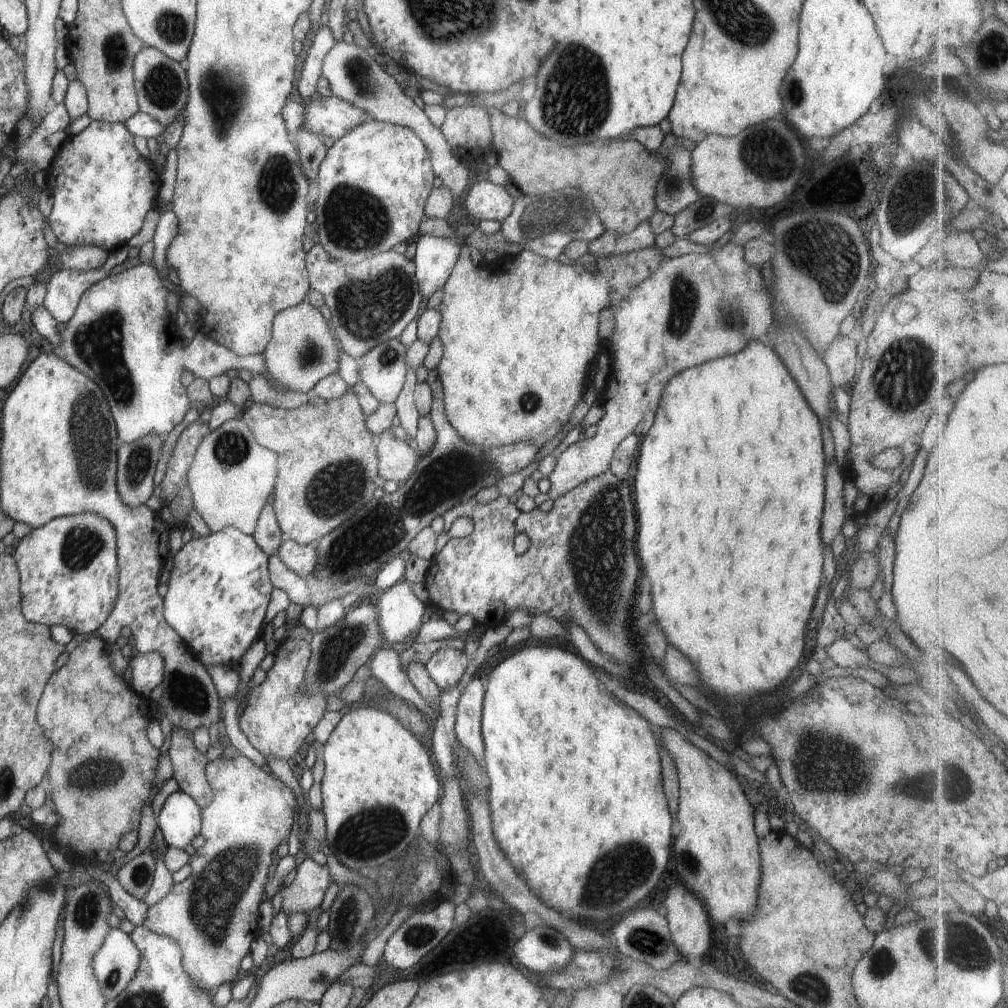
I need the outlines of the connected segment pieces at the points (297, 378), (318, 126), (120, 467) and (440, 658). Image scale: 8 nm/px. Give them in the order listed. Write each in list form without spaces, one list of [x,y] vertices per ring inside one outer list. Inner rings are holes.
[[[302,302],[274,316],[272,337],[262,352],[262,360],[266,362],[266,376],[271,376],[275,385],[287,388],[288,392],[310,394],[322,378],[338,372],[342,351],[319,308]]]
[[[314,94],[304,100],[304,122],[299,128],[321,139],[330,137],[336,140],[367,121],[374,121],[372,114],[366,114],[350,102],[335,96],[323,98]]]
[[[148,434],[123,443],[117,451],[117,490],[126,506],[140,506],[153,496],[156,466],[165,436]]]
[[[449,647],[440,648],[428,660],[426,670],[428,670],[430,680],[442,692],[442,690],[454,688],[460,682],[460,678],[466,674],[470,662],[470,658],[466,656],[464,650]]]

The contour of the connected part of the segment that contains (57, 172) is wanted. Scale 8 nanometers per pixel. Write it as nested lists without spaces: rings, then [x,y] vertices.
[[[92,120],[80,134],[71,135],[56,152],[46,170],[48,192],[53,198],[52,214],[47,218],[58,241],[68,244],[94,244],[111,252],[127,245],[140,232],[146,214],[158,206],[159,176],[154,164],[134,148],[134,136],[123,123]]]

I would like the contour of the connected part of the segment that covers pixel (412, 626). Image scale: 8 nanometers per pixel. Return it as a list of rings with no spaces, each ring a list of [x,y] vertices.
[[[403,579],[372,596],[378,608],[378,626],[385,645],[399,643],[421,628],[428,603],[422,603],[410,586],[411,583]]]

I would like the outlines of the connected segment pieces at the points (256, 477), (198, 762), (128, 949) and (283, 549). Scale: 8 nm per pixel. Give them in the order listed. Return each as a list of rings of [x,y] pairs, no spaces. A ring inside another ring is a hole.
[[[243,419],[228,420],[204,436],[186,476],[192,506],[202,516],[211,533],[234,527],[246,535],[254,535],[260,512],[274,491],[277,461],[278,454],[260,446]]]
[[[182,728],[173,730],[169,753],[179,790],[188,794],[201,809],[210,804],[212,789],[206,780],[208,758],[198,752],[190,732]]]
[[[110,928],[102,946],[92,956],[94,976],[107,1000],[113,1000],[139,970],[140,952],[128,933]]]
[[[285,538],[278,546],[276,555],[295,574],[298,574],[302,579],[311,581],[314,568],[316,568],[316,560],[318,560],[315,544],[300,545],[294,540]]]

